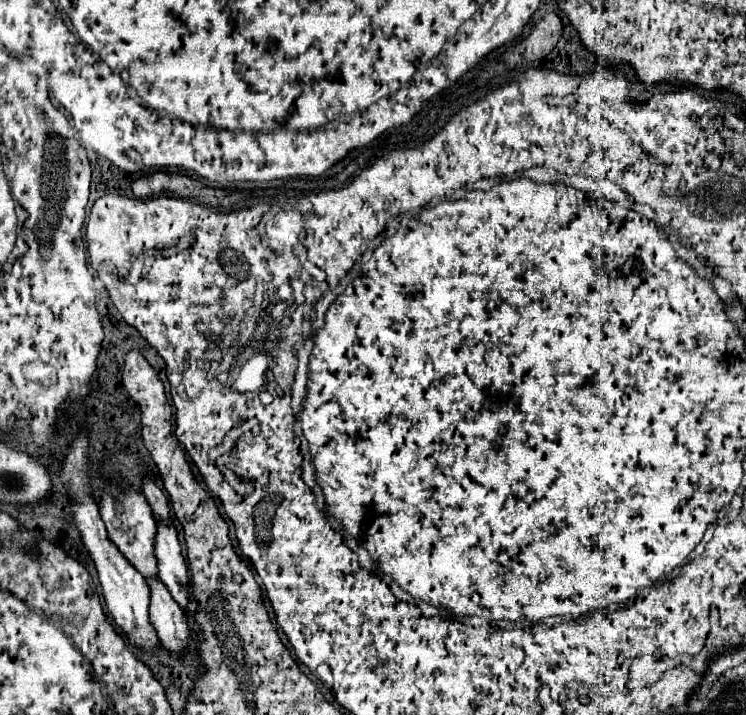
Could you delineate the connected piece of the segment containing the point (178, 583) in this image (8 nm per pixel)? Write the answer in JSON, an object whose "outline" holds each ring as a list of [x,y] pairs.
{"outline":[[[158,524],[158,536],[156,536],[158,570],[160,570],[160,580],[166,584],[170,596],[180,604],[184,612],[188,612],[190,578],[176,534],[178,532],[174,526]]]}

